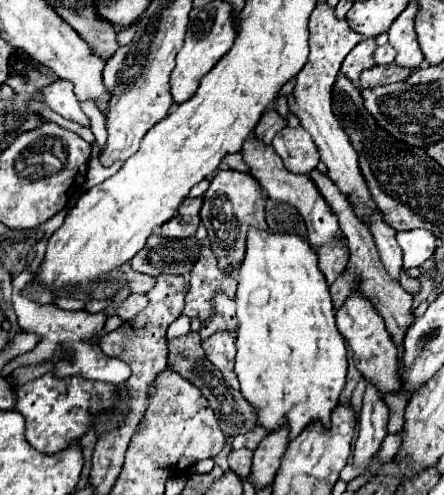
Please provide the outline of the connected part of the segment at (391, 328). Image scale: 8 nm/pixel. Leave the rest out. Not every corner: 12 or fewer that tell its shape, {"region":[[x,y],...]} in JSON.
{"region":[[318,168],[310,172],[338,216],[350,260],[330,286],[336,310],[361,286],[402,342],[412,296],[386,274],[372,232]]}

